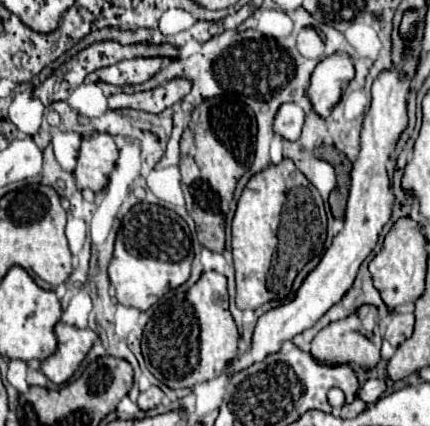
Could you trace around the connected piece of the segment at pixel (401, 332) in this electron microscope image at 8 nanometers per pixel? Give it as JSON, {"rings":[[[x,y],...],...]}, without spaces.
{"rings":[[[392,314],[392,320],[386,328],[386,340],[396,348],[406,340],[406,336],[412,334],[412,328],[414,328],[412,314]]]}

